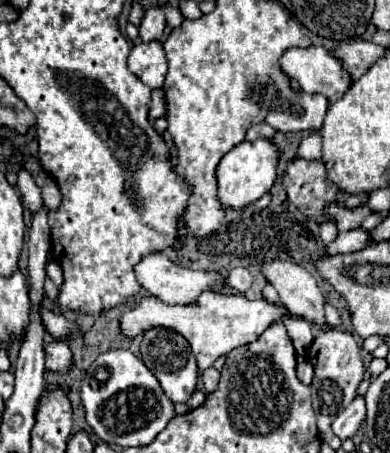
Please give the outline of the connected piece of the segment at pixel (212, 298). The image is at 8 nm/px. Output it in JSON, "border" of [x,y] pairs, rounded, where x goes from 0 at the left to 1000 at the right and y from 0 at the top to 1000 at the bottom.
{"border":[[[531,640],[510,649],[510,658],[495,671],[423,671],[418,662],[397,653],[372,653],[351,667],[346,680],[331,689],[310,693],[305,702],[305,724],[310,737],[331,751],[351,746],[356,737],[387,728],[387,724],[428,724],[438,733],[464,737],[485,764],[495,768],[495,781],[505,790],[510,817],[531,817],[546,808],[546,799],[562,786],[582,786],[592,773],[644,759],[659,751],[700,711],[721,711],[731,698],[746,702],[772,702],[746,693],[726,671],[695,671],[690,662],[638,662],[623,649],[597,649],[597,645],[546,645]]]}

